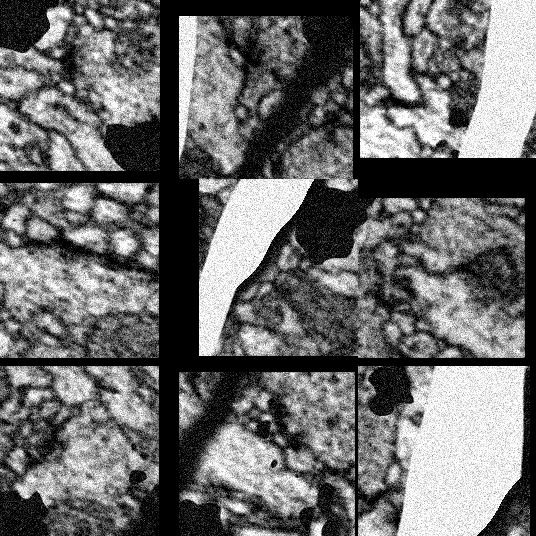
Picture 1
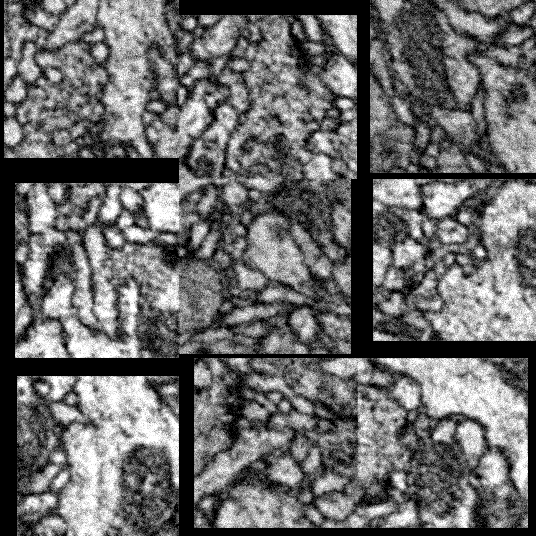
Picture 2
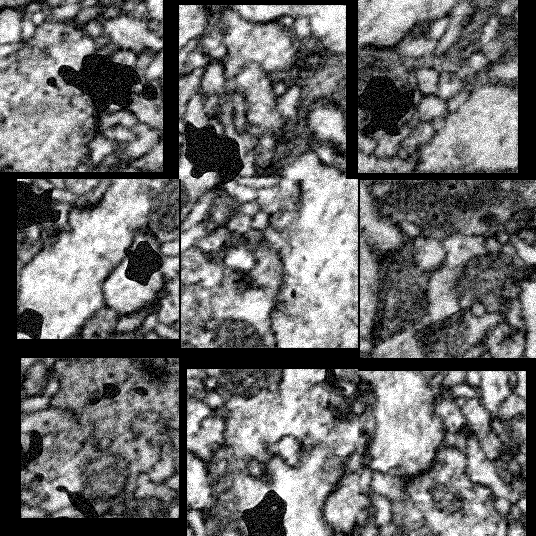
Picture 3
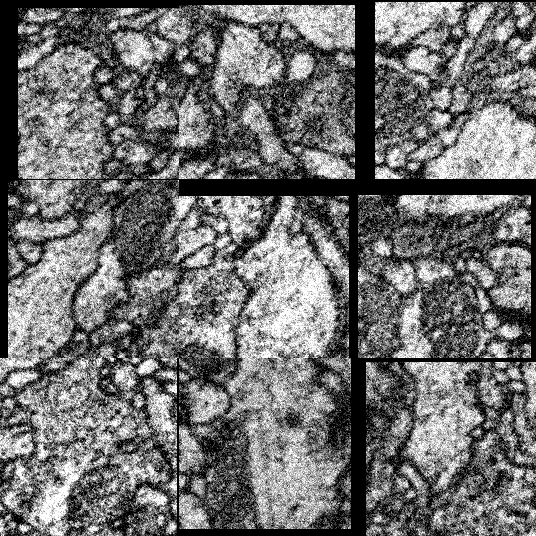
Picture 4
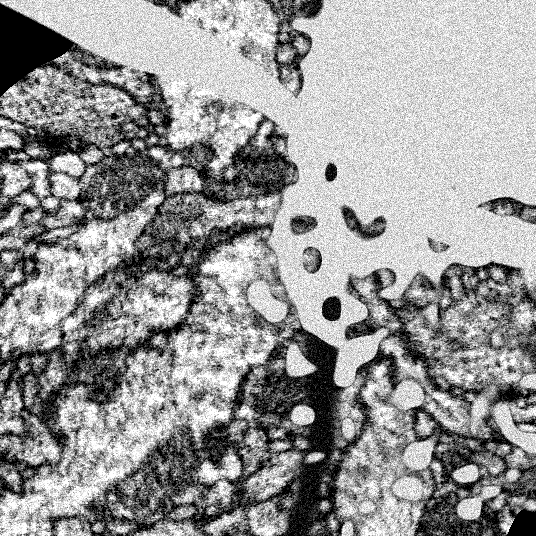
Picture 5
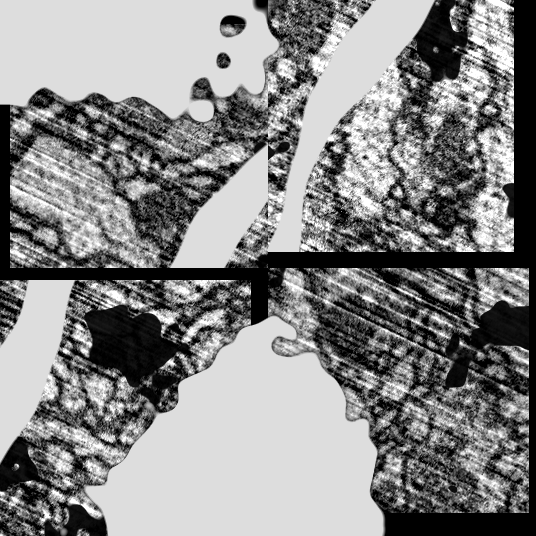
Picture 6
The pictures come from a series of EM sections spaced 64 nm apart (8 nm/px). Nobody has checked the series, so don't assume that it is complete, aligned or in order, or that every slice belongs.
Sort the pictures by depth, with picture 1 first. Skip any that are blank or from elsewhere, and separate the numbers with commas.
1, 2, 6, 5, 4, 3

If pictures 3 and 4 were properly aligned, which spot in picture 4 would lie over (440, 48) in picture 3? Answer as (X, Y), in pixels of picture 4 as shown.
(453, 61)

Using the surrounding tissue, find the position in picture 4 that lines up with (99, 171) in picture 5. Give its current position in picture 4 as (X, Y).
(472, 332)

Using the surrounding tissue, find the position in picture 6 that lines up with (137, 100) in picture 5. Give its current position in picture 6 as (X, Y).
(20, 234)

